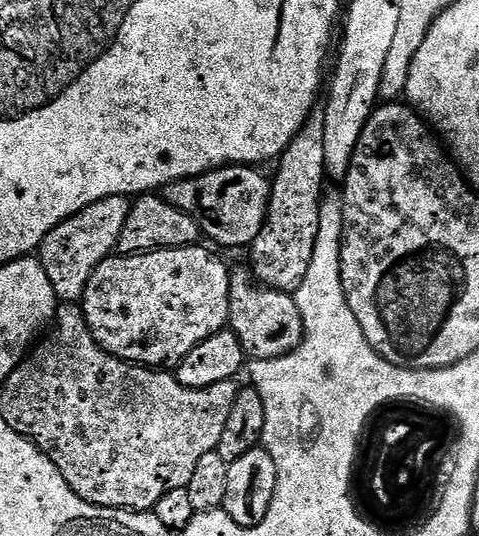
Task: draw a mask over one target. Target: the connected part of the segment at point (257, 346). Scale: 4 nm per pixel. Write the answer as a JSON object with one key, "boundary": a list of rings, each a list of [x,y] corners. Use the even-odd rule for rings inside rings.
{"boundary":[[[234,268],[229,278],[228,328],[239,339],[246,358],[253,361],[279,359],[298,349],[305,339],[305,327],[296,296],[262,287],[251,280],[246,270],[245,273]]]}

